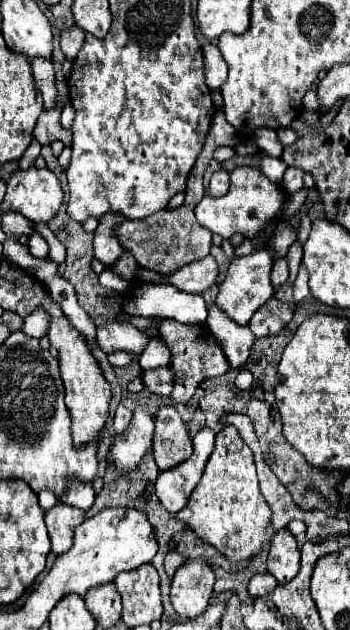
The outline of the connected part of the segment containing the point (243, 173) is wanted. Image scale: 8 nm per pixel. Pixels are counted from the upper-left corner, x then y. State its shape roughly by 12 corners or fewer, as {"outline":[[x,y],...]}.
{"outline":[[258,168],[230,172],[196,218],[214,234],[252,238],[280,214],[284,190]]}

